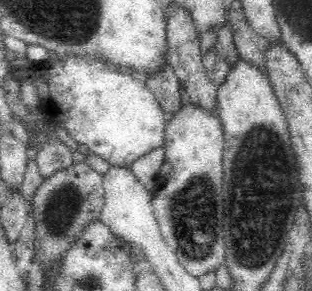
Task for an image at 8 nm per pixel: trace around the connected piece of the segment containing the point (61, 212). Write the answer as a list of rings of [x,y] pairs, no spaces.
[[[74,163],[70,168],[60,169],[54,173],[50,179],[43,180],[33,195],[33,220],[35,221],[35,238],[38,239],[38,247],[35,248],[36,258],[43,271],[47,269],[46,263],[50,259],[60,257],[66,249],[70,249],[70,245],[74,243],[74,237],[84,229],[84,225],[92,219],[99,219],[101,210],[105,205],[104,188],[102,187],[102,175],[98,171],[92,169],[86,163]]]

